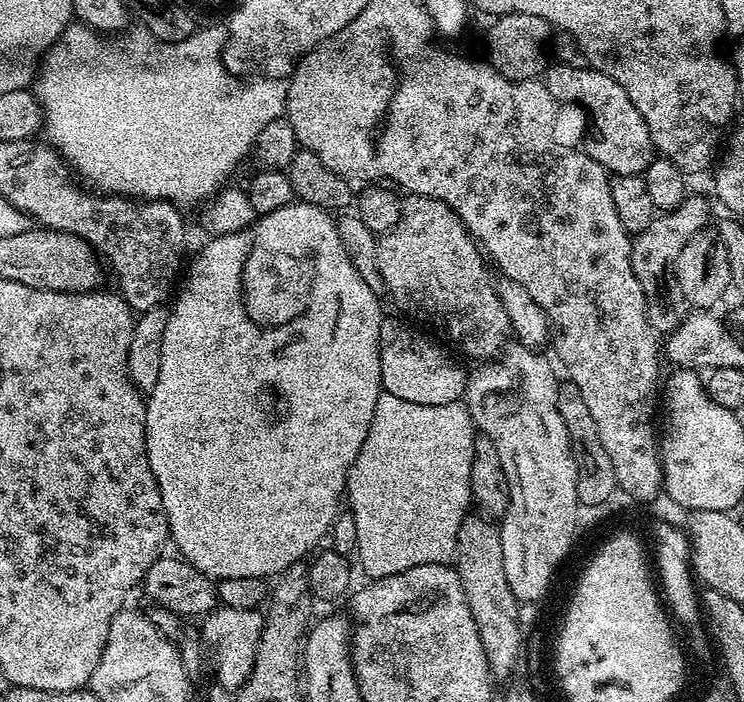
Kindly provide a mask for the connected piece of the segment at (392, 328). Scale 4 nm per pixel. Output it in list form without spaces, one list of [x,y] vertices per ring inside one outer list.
[[[383,317],[379,326],[381,389],[415,405],[457,403],[467,389],[467,371],[464,372],[438,343],[408,326],[408,322],[401,317],[398,318]]]

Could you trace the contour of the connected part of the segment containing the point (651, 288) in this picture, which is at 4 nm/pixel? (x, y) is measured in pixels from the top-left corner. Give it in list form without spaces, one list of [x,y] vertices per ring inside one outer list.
[[[687,195],[672,212],[659,213],[632,241],[631,265],[644,290],[647,320],[660,334],[670,334],[688,315],[688,303],[674,275],[678,254],[694,234],[707,227],[710,208],[702,196]]]

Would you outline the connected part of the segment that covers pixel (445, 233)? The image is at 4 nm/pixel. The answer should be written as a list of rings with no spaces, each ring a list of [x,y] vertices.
[[[409,195],[403,201],[397,224],[383,233],[378,241],[377,266],[384,283],[383,291],[392,295],[393,302],[405,312],[400,311],[405,317],[413,316],[437,328],[466,355],[477,356],[477,361],[488,362],[499,357],[510,340],[508,315],[496,293],[494,276],[488,273],[485,253],[478,247],[477,241],[468,235],[467,226],[449,204],[429,196]]]

